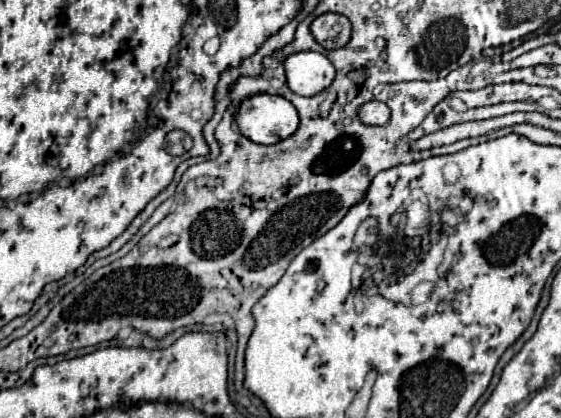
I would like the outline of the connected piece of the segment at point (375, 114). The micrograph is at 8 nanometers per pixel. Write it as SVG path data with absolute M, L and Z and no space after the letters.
M371 100L367 104L361 106L359 110L359 118L363 124L385 124L389 120L389 108L383 102Z

